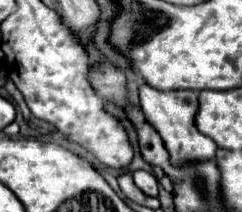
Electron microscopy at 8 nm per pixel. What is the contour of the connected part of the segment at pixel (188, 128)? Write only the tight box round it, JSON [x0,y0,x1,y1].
[139,84,215,162]

